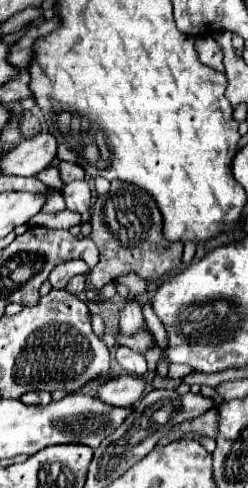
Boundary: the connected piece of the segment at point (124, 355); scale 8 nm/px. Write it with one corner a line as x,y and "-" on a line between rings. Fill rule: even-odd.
118,347
118,351
116,351
116,361
118,361
130,375
136,375
136,377
142,377
142,375
148,371
144,355
134,353
134,351
130,351
128,347

